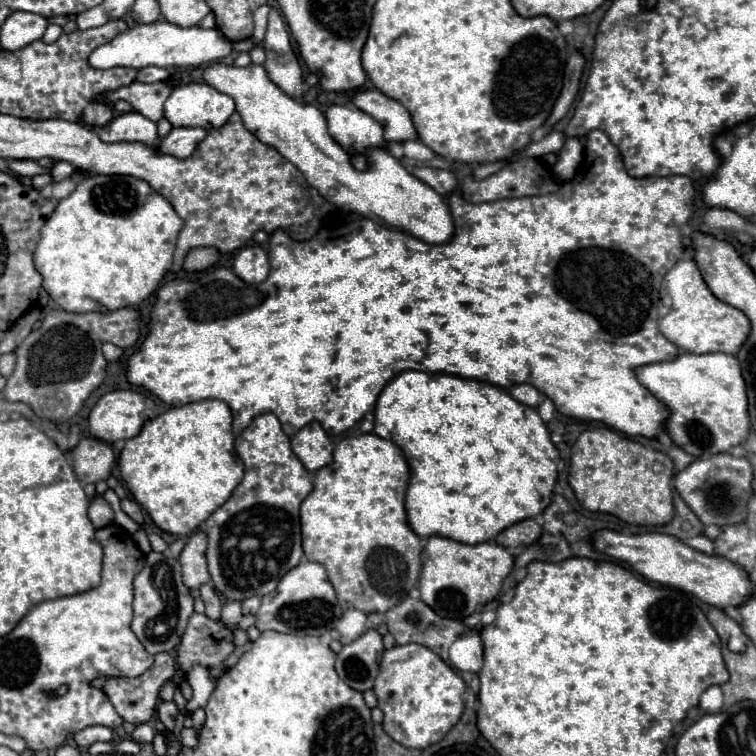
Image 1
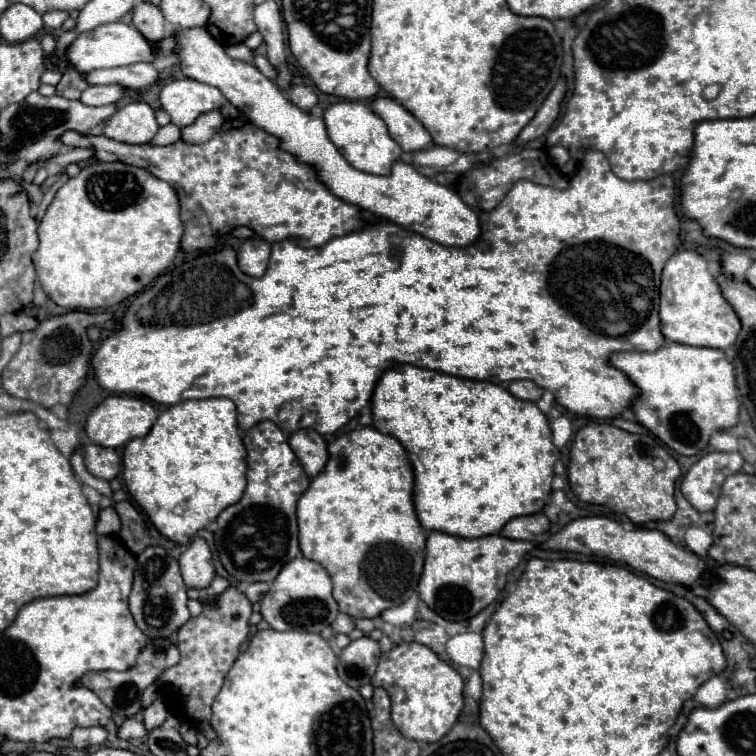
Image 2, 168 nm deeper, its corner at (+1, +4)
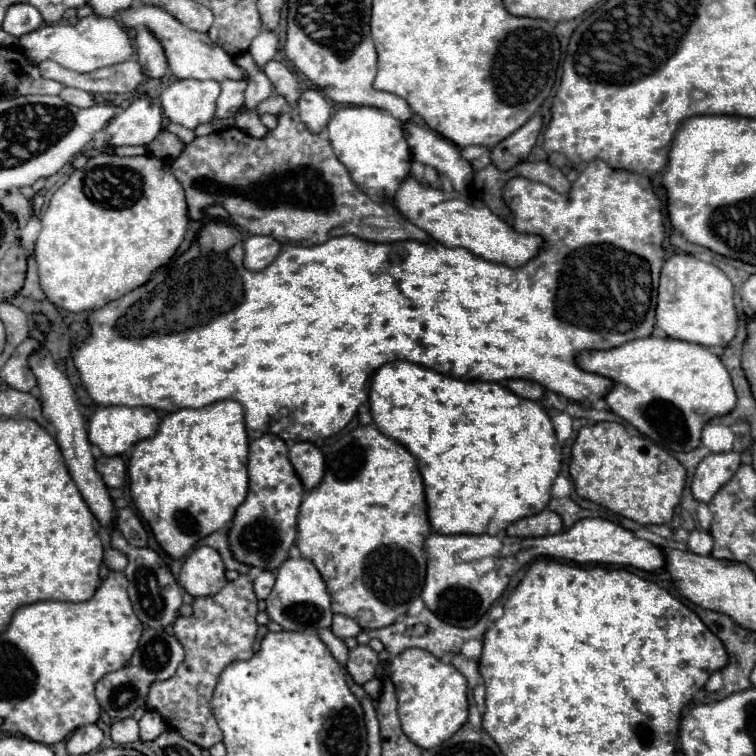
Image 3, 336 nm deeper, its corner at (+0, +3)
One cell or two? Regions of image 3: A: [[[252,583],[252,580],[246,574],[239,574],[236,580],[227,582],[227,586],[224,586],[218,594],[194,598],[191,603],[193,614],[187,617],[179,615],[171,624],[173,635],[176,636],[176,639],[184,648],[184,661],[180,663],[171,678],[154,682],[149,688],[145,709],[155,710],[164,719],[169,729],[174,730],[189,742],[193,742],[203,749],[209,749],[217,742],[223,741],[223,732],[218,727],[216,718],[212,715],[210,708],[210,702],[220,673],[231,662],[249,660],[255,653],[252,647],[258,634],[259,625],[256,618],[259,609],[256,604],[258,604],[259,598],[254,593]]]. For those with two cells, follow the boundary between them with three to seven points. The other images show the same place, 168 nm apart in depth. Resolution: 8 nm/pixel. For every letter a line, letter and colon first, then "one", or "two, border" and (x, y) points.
A: one

